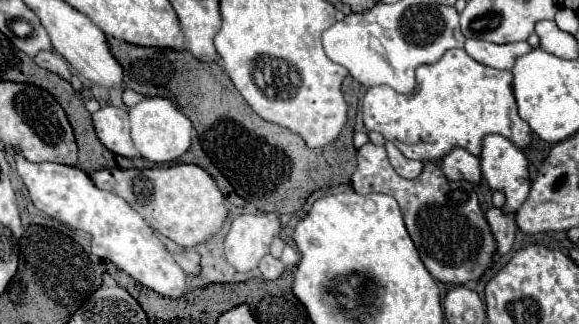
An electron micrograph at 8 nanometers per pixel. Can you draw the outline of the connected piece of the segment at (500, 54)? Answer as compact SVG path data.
M467 39L465 41L465 51L479 63L493 67L493 69L511 69L515 65L515 59L529 53L533 47L527 41L519 43L507 43L507 45L497 45L481 39Z

